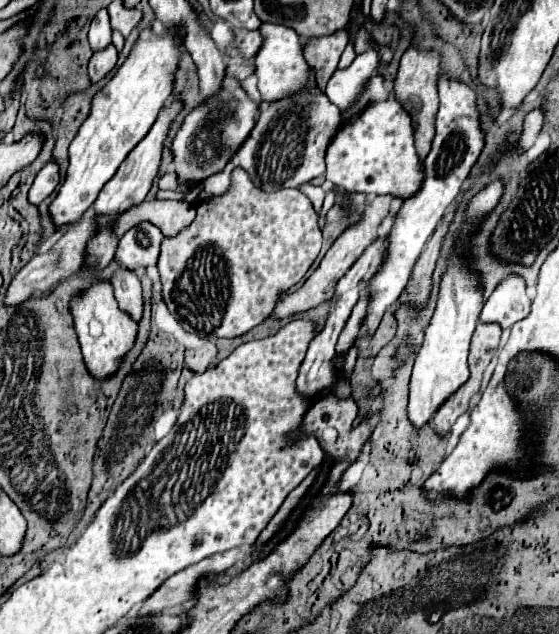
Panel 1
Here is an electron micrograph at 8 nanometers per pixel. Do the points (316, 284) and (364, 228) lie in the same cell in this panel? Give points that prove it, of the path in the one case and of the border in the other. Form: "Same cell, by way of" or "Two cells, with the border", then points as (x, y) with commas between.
Same cell, by way of (342, 252)

